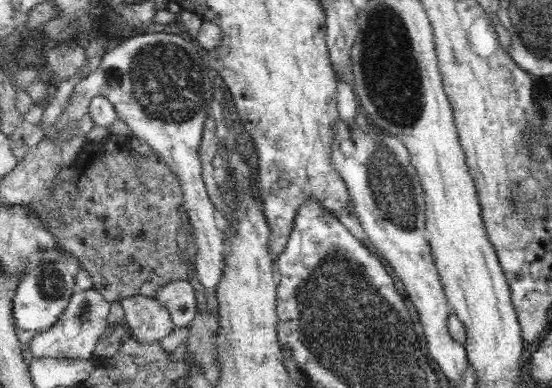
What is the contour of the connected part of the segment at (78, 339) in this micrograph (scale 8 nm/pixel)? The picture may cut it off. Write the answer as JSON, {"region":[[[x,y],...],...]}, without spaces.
{"region":[[[85,290],[81,294],[73,294],[59,320],[50,329],[35,335],[26,349],[29,347],[30,356],[37,358],[92,359],[97,341],[107,326],[109,312],[110,302],[97,290]]]}

